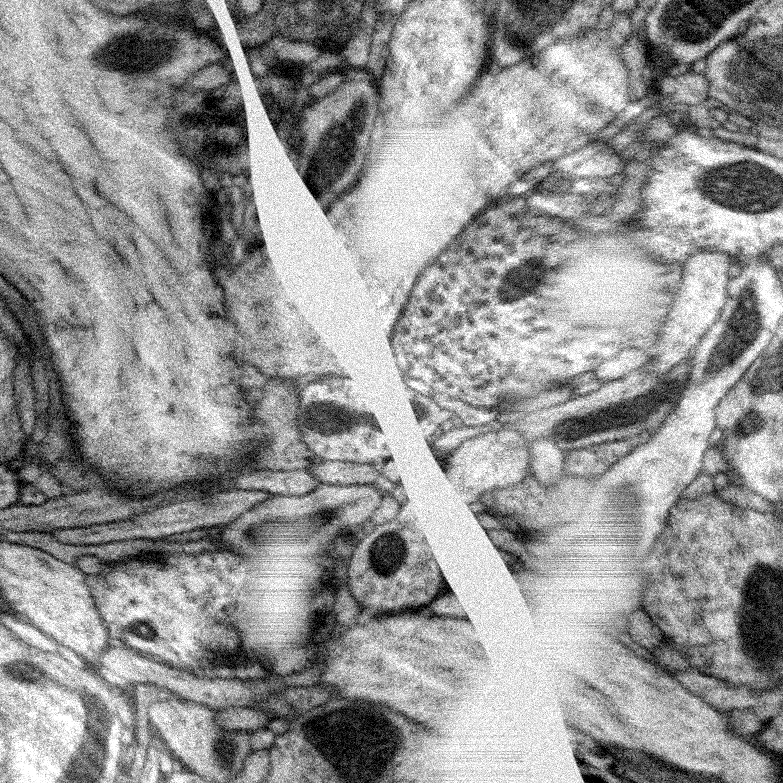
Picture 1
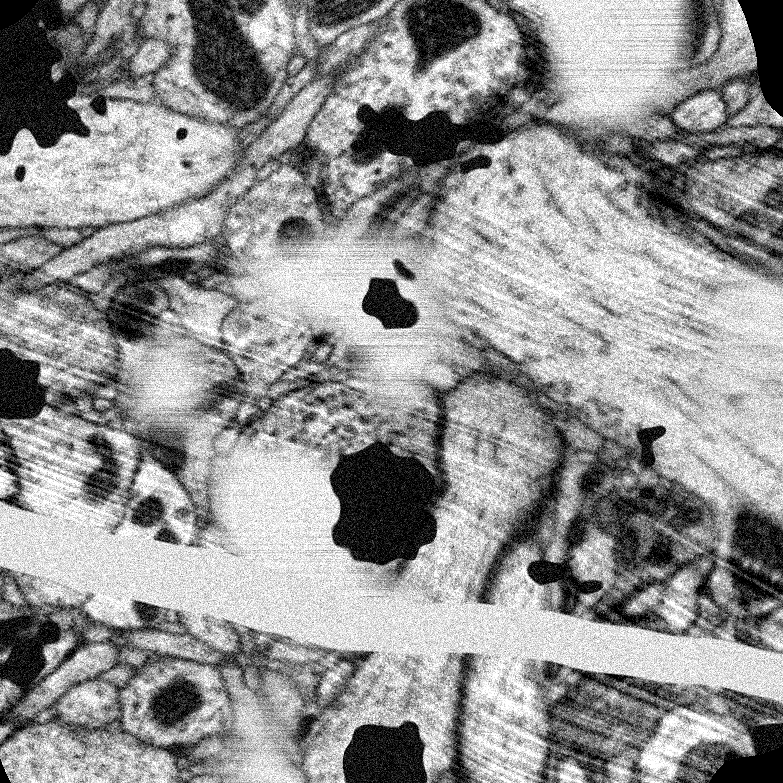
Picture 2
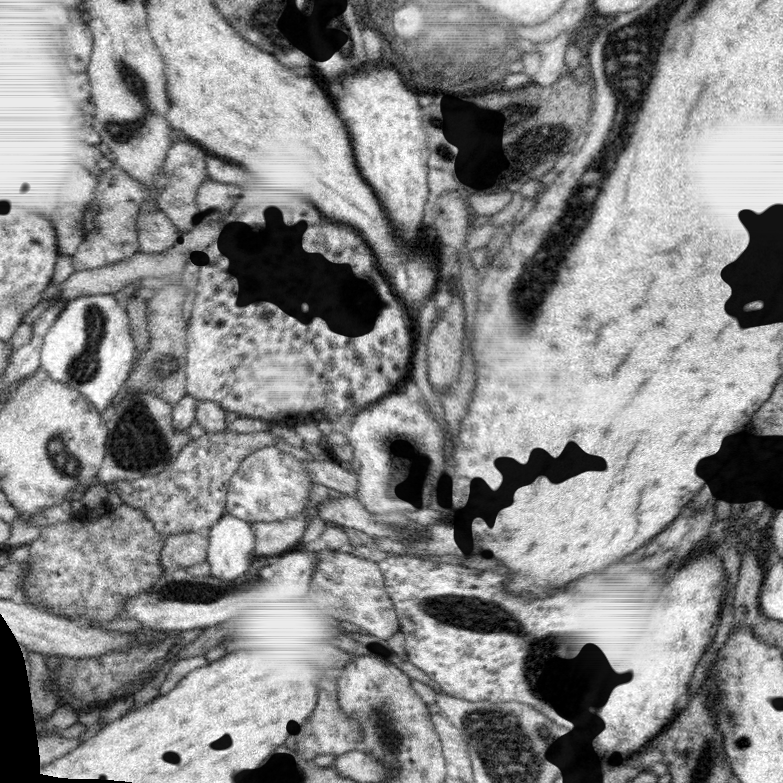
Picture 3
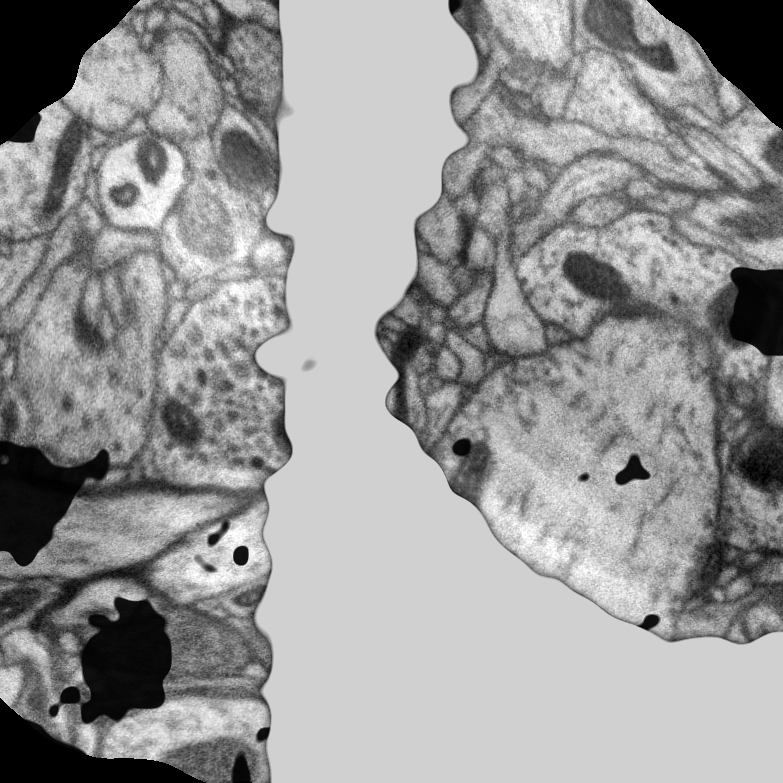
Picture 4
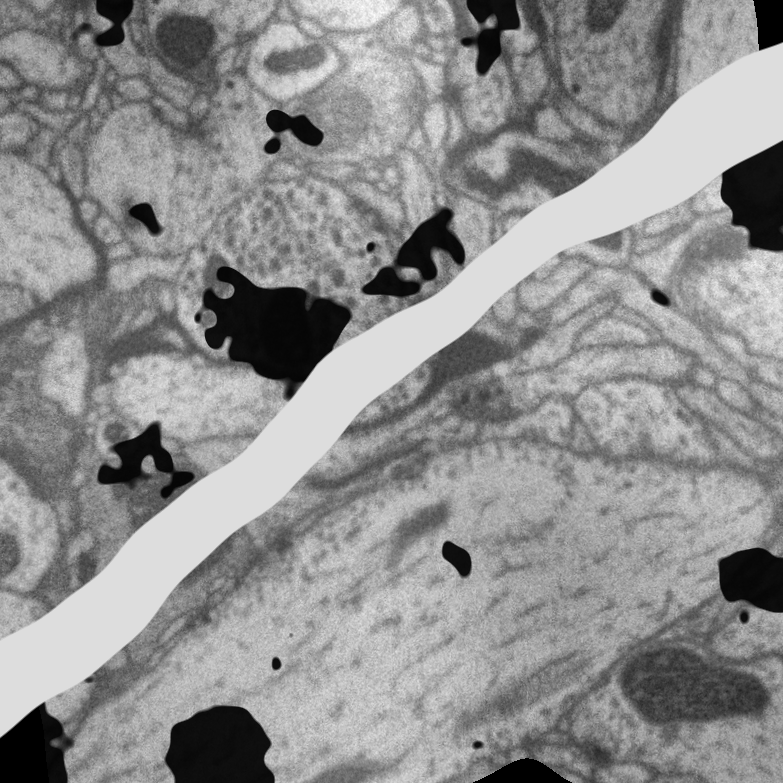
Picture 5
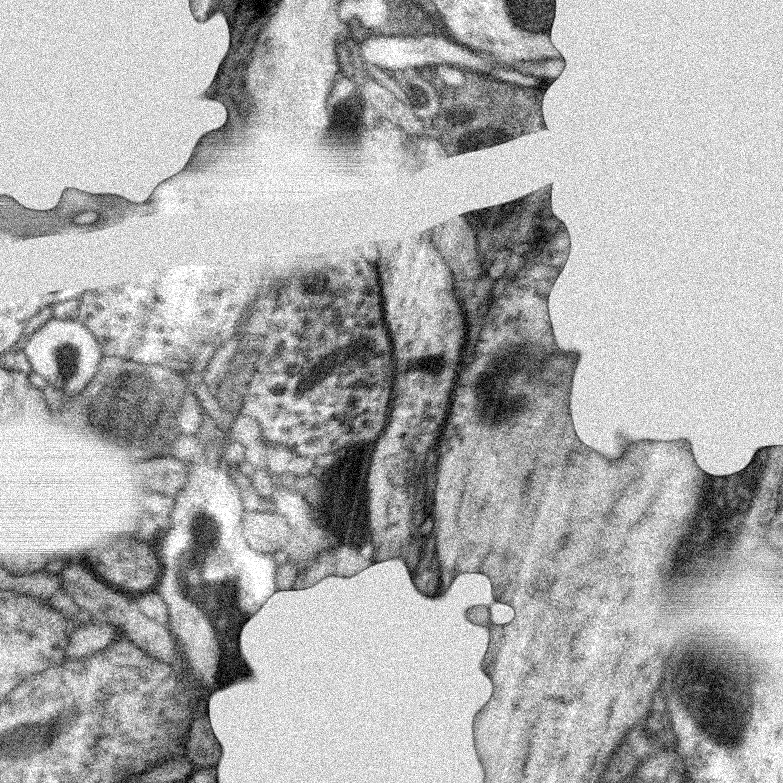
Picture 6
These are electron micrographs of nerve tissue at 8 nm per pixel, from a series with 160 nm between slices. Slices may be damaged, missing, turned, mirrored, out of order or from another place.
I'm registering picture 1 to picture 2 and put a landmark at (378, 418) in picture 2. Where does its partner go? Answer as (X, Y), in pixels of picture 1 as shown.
(429, 353)

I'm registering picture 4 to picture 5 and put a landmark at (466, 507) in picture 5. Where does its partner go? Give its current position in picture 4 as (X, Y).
(502, 444)

